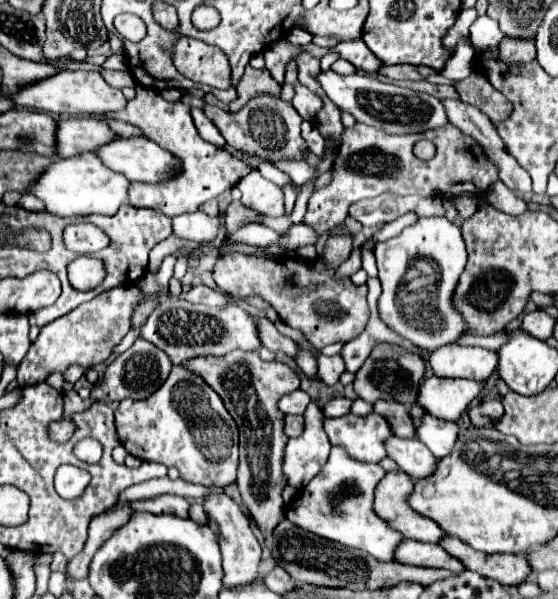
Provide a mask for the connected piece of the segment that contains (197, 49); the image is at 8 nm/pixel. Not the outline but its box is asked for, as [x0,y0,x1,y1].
[173,38,231,89]

